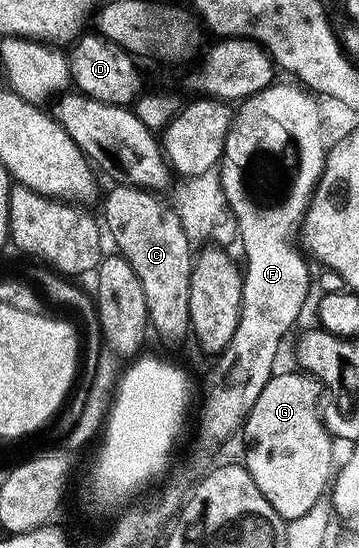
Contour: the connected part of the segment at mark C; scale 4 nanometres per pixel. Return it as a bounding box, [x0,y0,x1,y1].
[104,185,194,345]

